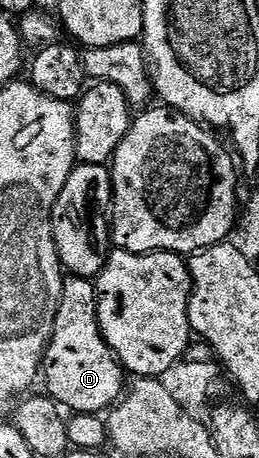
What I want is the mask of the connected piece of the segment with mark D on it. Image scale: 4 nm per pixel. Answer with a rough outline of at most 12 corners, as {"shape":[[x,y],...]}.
{"shape":[[65,280],[49,354],[57,402],[100,415],[126,370],[100,334],[95,284]]}

